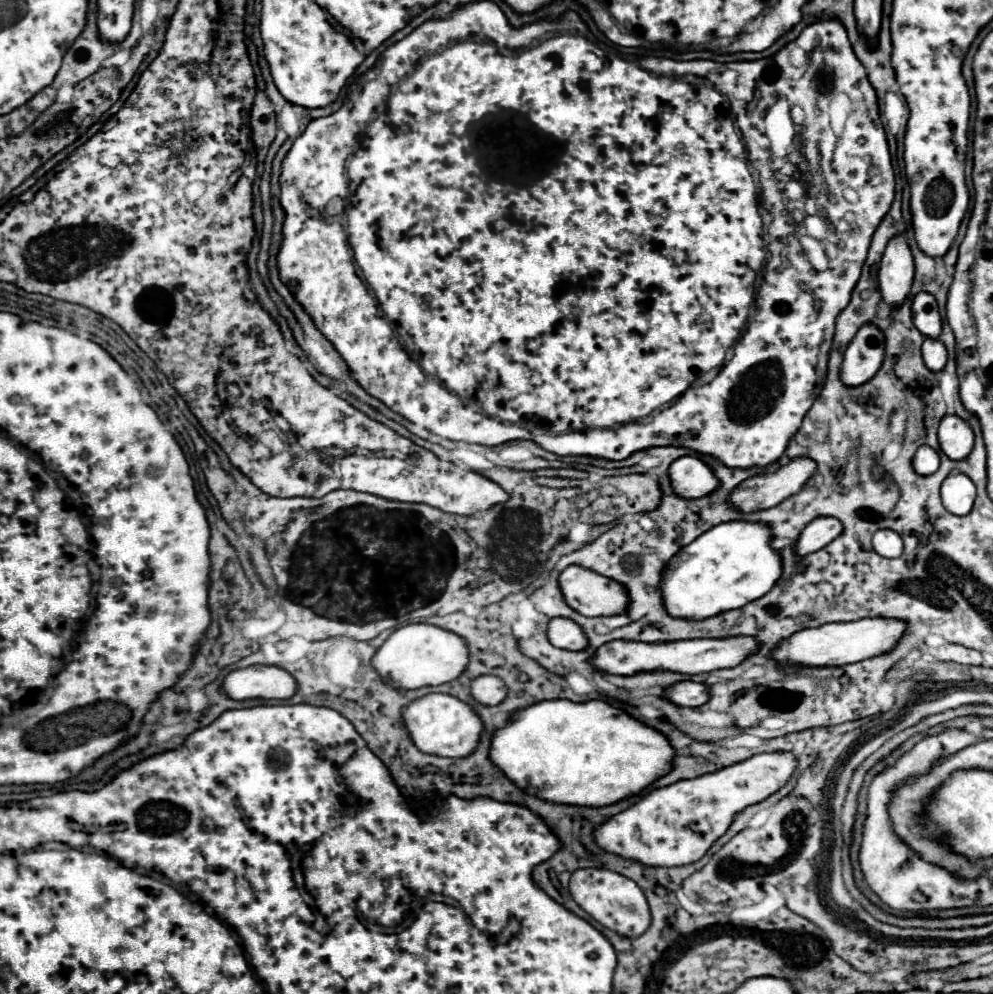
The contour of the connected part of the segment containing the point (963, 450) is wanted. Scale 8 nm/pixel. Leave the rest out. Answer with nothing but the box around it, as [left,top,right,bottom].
[938,415,974,461]

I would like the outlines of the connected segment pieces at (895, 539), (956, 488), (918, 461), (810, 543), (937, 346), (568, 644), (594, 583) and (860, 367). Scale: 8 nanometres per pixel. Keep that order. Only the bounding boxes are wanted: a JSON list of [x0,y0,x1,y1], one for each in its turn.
[[872,529,904,557],[942,473,976,515],[912,447,938,475],[794,517,842,557],[922,339,946,373],[548,617,586,651],[558,567,626,615],[840,327,884,387]]

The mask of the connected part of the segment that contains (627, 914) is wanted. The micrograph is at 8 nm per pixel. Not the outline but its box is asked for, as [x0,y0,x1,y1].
[570,869,650,937]

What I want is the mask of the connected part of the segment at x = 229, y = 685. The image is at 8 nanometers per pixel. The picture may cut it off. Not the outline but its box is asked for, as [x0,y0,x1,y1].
[222,665,294,701]

